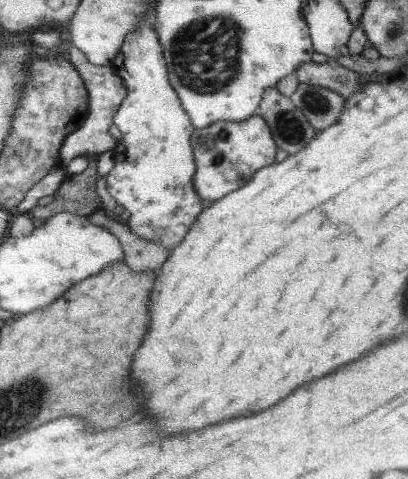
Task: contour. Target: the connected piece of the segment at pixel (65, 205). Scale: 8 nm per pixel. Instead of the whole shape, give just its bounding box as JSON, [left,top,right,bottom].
[31,156,102,219]

